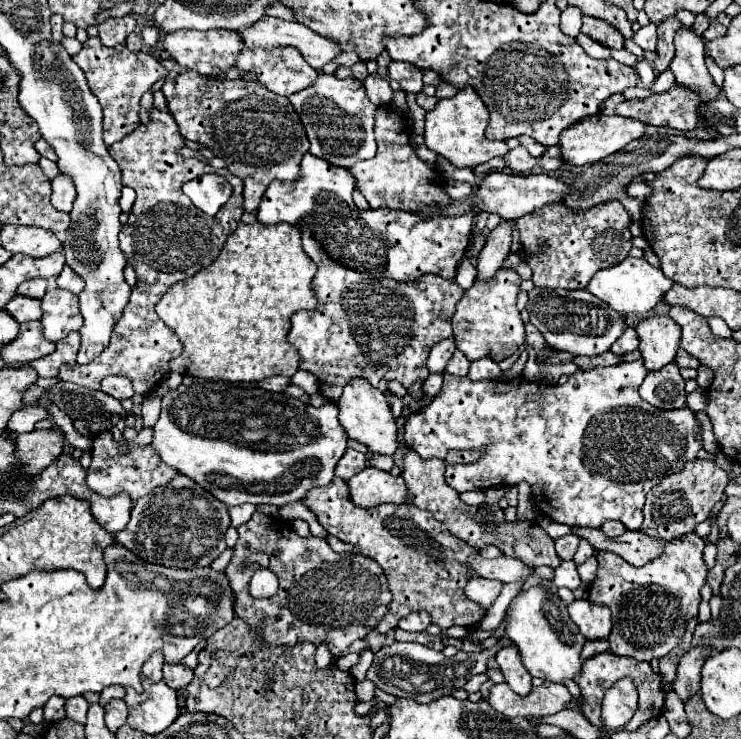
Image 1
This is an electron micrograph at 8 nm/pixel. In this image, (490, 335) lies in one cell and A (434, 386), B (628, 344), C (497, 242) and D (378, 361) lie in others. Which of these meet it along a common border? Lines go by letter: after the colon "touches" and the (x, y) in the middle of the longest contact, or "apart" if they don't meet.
A: apart
B: apart
C: touches (489, 279)
D: touches (454, 313)

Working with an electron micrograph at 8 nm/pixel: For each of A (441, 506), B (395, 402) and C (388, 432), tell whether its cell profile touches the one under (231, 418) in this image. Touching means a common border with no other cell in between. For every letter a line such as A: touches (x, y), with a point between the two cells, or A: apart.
A: apart
B: apart
C: touches (340, 422)

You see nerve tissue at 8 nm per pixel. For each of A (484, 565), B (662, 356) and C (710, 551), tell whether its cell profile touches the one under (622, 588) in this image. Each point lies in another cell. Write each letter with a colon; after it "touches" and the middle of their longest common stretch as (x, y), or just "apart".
A: apart
B: apart
C: touches (702, 554)

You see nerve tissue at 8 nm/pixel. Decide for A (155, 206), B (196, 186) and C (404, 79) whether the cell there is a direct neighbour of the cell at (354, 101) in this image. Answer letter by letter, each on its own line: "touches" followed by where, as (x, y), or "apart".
A: apart
B: apart
C: apart

